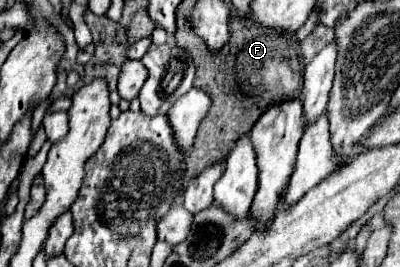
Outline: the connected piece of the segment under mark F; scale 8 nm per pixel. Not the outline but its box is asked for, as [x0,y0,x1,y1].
[175,16,335,178]

